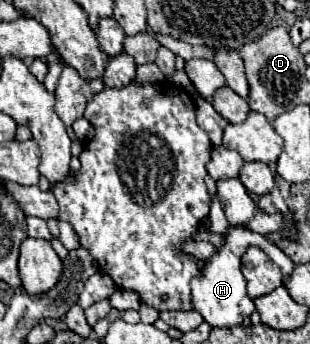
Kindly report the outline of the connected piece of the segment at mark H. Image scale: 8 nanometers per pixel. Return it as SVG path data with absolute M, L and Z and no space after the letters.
M230 227L226 233L226 241L220 249L216 249L214 257L206 261L202 275L192 279L192 303L194 309L204 317L206 323L212 327L238 327L246 317L252 315L254 311L254 301L246 293L246 279L240 271L240 259L250 245L260 245L262 249L270 251L270 245L262 235L254 235L252 231L246 231L244 227Z

